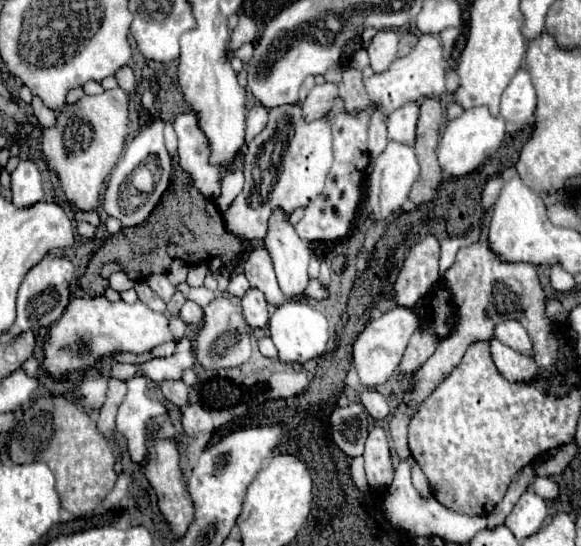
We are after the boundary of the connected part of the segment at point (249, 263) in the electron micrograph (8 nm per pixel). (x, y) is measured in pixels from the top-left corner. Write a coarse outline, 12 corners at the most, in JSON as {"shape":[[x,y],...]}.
{"shape":[[255,247],[243,267],[251,287],[257,287],[273,307],[285,295],[273,273],[265,247]]}

